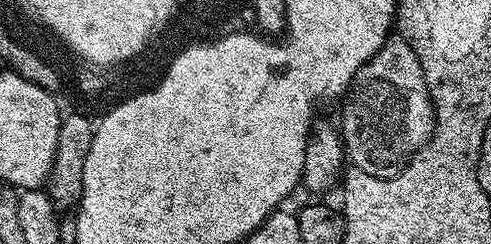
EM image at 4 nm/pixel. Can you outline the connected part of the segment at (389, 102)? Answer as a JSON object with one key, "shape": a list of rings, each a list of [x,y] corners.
{"shape":[[[389,36],[382,48],[352,78],[352,85],[343,95],[344,126],[342,141],[347,161],[355,169],[379,178],[393,178],[411,162],[416,153],[432,139],[436,128],[436,113],[432,111],[432,98],[428,94],[428,84],[424,79],[422,64],[410,48],[406,39]]]}

